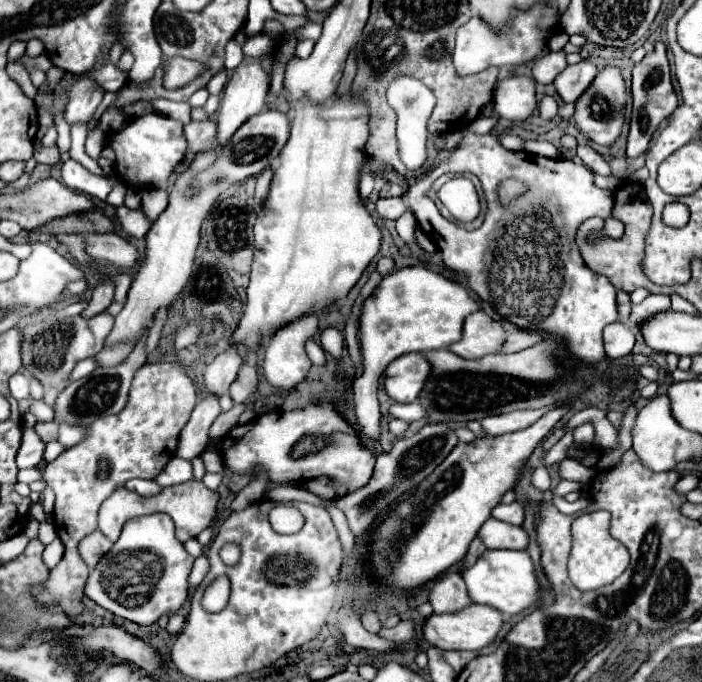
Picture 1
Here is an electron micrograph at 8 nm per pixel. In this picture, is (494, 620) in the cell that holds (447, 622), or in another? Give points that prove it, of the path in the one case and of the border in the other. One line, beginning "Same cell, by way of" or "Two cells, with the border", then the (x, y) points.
Same cell, by way of (471, 620)

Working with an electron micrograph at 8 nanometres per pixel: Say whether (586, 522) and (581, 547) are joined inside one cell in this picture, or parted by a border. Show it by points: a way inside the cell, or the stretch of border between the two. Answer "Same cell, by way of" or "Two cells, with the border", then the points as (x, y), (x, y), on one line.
Same cell, by way of (590, 537)

